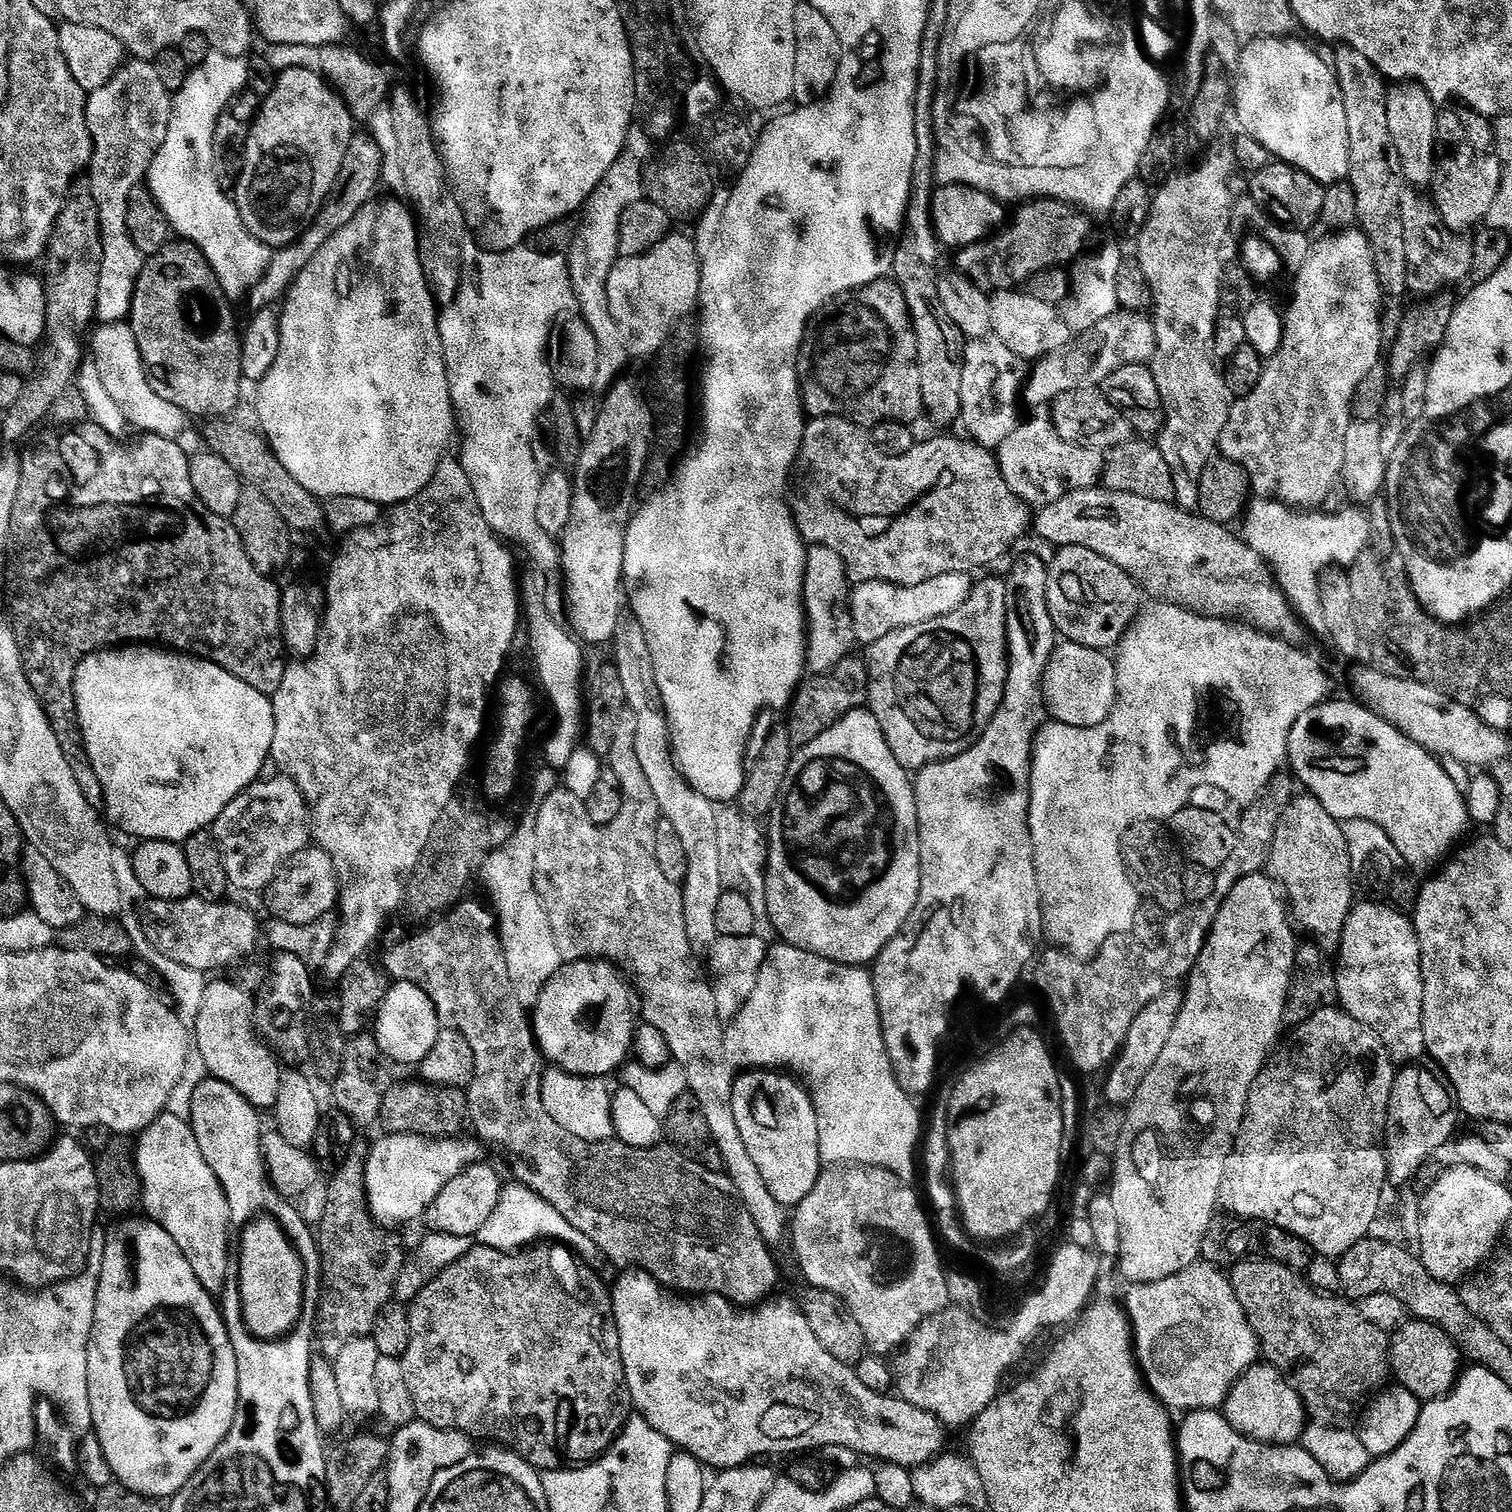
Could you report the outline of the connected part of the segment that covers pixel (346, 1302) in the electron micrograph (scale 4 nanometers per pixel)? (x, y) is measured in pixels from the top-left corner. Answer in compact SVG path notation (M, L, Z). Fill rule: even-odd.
M363 1151L349 1152L347 1162L329 1179L332 1181L328 1184L328 1201L324 1204L324 1221L320 1224L320 1232L318 1228L320 1246L318 1263L322 1269L318 1336L321 1341L324 1339L325 1346L331 1350L352 1339L371 1337L374 1322L378 1322L378 1314L382 1314L385 1306L393 1303L396 1283L402 1274L406 1259L403 1242L398 1237L392 1236L396 1234L381 1230L368 1210L368 1195L364 1192L365 1159Z

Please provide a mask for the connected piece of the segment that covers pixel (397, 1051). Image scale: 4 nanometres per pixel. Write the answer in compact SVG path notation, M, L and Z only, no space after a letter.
M401 980L393 983L385 991L384 1001L376 1015L374 1035L380 1052L393 1065L412 1064L412 1066L419 1066L426 1058L426 1054L430 1054L434 1042L438 1042L441 1031L442 1025L436 1013L434 1002L430 1002L428 995L418 985Z

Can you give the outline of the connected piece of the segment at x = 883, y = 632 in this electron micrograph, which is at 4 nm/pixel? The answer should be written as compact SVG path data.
M967 572L942 574L938 578L930 578L930 582L918 582L918 586L910 587L900 587L877 580L861 581L853 589L848 602L856 639L861 645L867 646L893 633L894 630L918 626L922 622L930 622L934 618L950 614L967 602L972 595L973 583L973 577Z

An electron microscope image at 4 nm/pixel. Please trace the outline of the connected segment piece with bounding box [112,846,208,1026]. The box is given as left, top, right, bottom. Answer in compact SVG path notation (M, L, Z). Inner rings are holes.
M120 846L113 847L112 861L114 862L114 882L118 882L118 894L120 895L120 902L122 908L122 923L124 928L128 931L132 939L132 947L135 953L140 954L141 958L148 964L153 964L154 967L160 971L162 979L168 983L168 988L172 991L172 996L176 999L174 1003L175 1011L179 1012L180 1019L184 1021L185 1025L195 1025L198 1018L198 1012L202 1005L202 994L206 991L208 980L205 973L198 970L190 970L186 966L178 966L174 962L170 962L170 958L166 958L158 949L152 945L146 938L144 933L144 921L138 909L145 903L146 893L142 882L138 882L138 874L134 874L134 862L131 855L126 851L123 852Z

